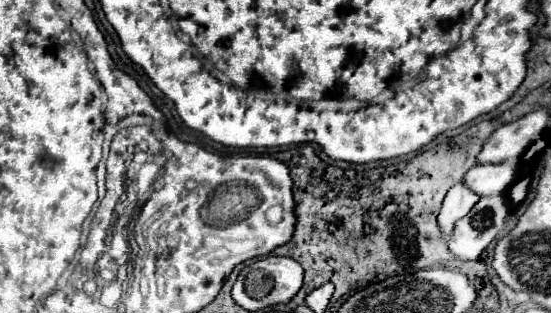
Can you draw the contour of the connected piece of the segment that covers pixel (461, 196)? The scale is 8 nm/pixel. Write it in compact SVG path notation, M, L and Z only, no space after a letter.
M456 183L444 203L442 203L442 209L440 209L440 215L438 215L438 223L440 223L440 233L444 239L450 239L452 235L452 229L454 229L454 223L458 219L462 219L472 207L474 203L478 201L478 195L472 193L470 189L466 189L462 183Z

